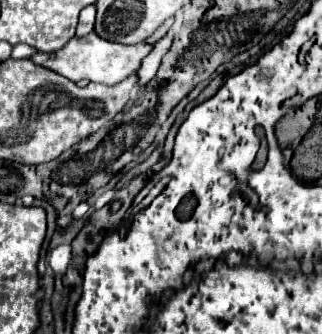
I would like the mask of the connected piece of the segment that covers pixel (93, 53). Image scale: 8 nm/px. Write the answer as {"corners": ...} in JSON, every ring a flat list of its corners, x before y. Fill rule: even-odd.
{"corners":[[90,32,88,36,74,36,66,46,62,46,62,50,56,50,54,54,36,54,34,60,38,66,44,66,48,70,58,72,60,76,66,76,72,82,78,82,82,78,90,80,90,82,100,82,100,84,116,84,124,78,128,78,130,74,134,74,140,68,142,58,152,50,150,44,134,44,134,46,124,46,124,44,116,44,116,42,108,42,102,40,98,34]]}

